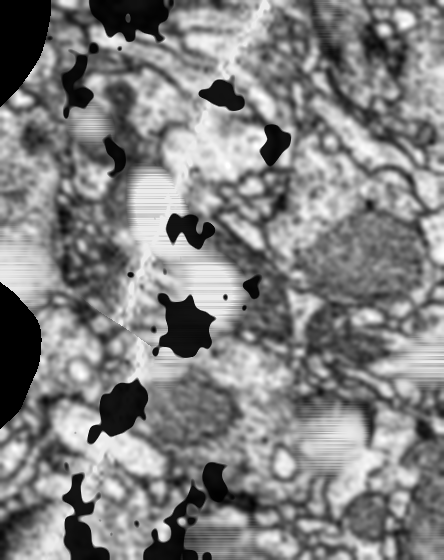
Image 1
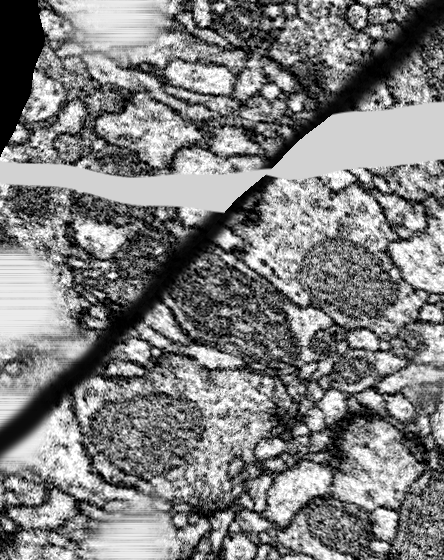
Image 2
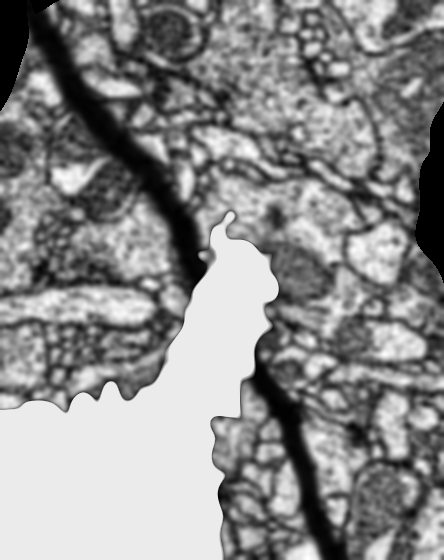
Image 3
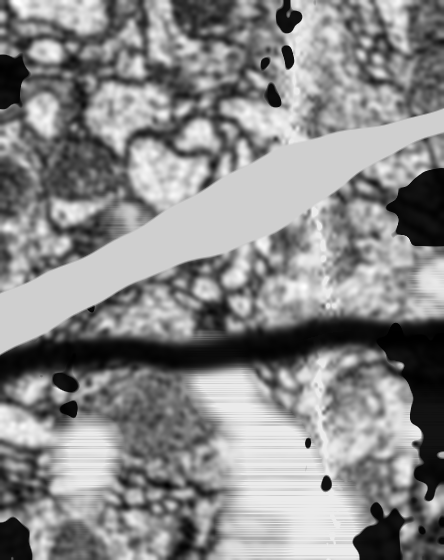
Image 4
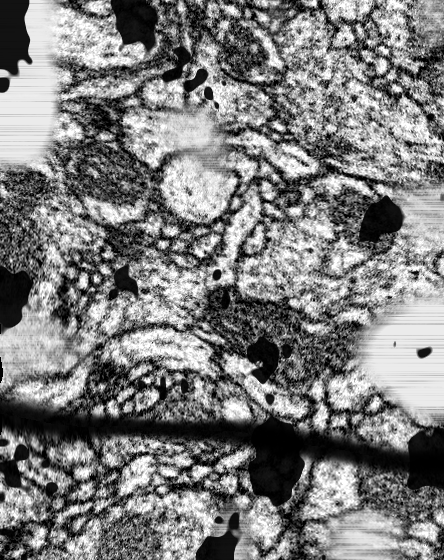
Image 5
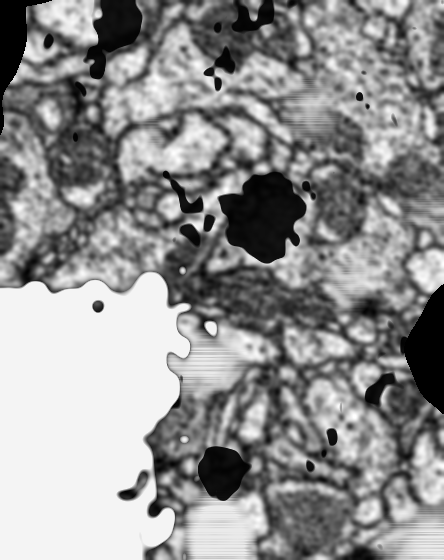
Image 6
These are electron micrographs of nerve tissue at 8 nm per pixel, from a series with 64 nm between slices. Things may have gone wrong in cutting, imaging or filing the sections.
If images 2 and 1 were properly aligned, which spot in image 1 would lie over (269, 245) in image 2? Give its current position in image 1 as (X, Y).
(283, 237)

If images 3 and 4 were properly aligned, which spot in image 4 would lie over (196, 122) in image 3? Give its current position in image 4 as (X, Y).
(239, 96)

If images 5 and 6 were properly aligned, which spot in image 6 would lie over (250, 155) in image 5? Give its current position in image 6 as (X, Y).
(250, 121)

